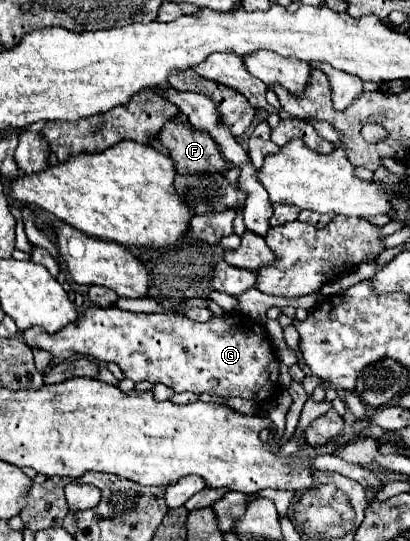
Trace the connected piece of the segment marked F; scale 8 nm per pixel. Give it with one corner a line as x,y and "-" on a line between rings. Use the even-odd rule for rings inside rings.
175,118
165,122
157,140
169,150
175,170
185,172
227,172
227,162
221,156
215,140
191,124
181,124

